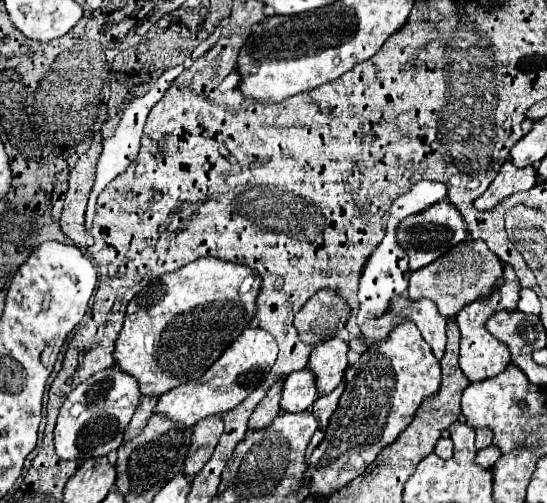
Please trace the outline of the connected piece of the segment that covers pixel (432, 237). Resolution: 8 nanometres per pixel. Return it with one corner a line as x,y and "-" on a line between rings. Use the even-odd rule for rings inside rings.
447,201
435,203
421,213
405,217
397,227
397,241
399,241
399,245
403,245
403,249
409,255
411,271
417,271
417,269
429,265
431,261
435,261
437,257
445,255
453,247
453,243
457,245
457,243
465,241
465,237
467,237
467,225
465,225
461,213

